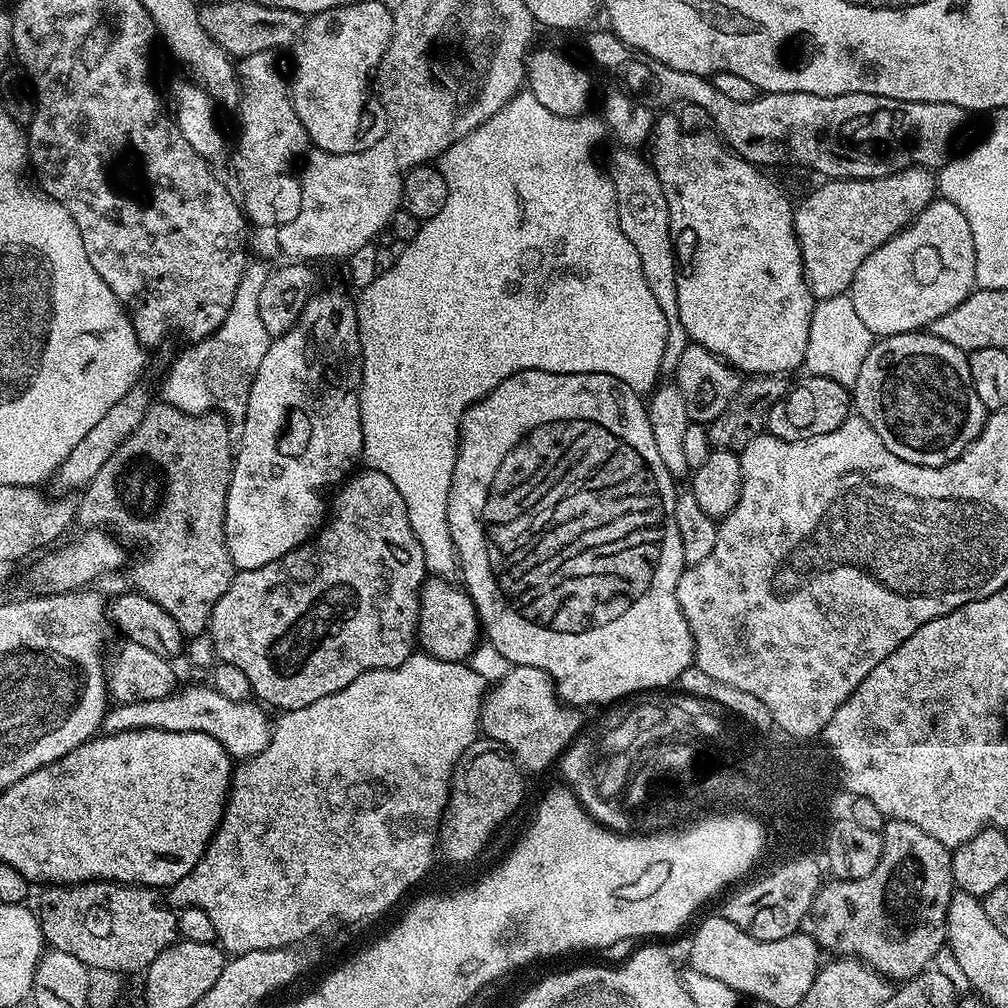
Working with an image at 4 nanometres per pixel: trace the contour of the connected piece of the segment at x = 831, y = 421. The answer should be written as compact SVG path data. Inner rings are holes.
M805 375L805 380L793 383L788 393L772 407L766 421L767 435L783 440L809 440L818 434L838 430L850 415L850 392L830 378ZM849 408L849 409L848 409Z

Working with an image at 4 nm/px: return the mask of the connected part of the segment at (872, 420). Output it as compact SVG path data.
M931 330L885 336L873 343L858 373L854 408L864 421L874 426L874 434L882 438L890 454L931 468L948 464L965 452L984 429L986 419L984 403L970 378L968 353L958 350L958 346L950 346L950 342L942 342Z

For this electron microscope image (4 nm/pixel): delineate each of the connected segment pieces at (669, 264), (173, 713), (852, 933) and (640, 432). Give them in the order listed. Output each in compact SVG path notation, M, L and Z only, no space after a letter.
M615 151L608 156L606 171L612 179L618 202L618 222L622 226L622 234L626 234L626 238L630 238L634 245L634 250L638 250L638 262L642 262L642 278L646 278L646 286L650 286L650 294L654 294L658 307L666 318L668 337L660 366L665 373L672 374L682 358L682 350L686 350L690 341L686 326L682 326L682 318L678 318L676 252L672 249L670 210L666 206L666 194L662 194L662 182L658 182L658 174L645 157L643 160L639 156L639 151Z
M184 688L172 691L168 697L154 698L153 701L130 702L109 707L104 713L102 725L105 733L126 730L170 730L171 732L197 732L214 738L224 747L233 761L243 762L256 756L272 740L273 721L259 703L252 700L234 702L218 689Z
M888 820L884 825L882 833L884 841L882 842L882 858L878 858L878 866L874 866L871 874L866 874L866 878L858 878L857 880L838 880L835 878L821 883L820 889L816 891L816 897L812 903L812 911L810 913L811 935L817 944L825 953L835 954L840 958L855 958L868 965L881 976L887 976L889 981L903 982L910 980L912 977L925 971L935 961L936 955L940 948L945 947L948 939L948 931L946 930L946 914L950 906L950 898L954 891L952 882L952 852L946 846L942 846L942 842L938 842L938 838L930 838L930 834L926 834L926 830L918 830L918 826L914 826L914 822L902 822L901 820Z
M522 370L522 371L521 371L521 372L519 372L519 373L518 373L518 374L514 374L514 375L513 375L513 376L511 376L511 377L510 377L510 378L506 378L506 379L505 379L505 380L504 380L504 381L503 381L503 382L502 382L502 383L500 383L500 384L499 384L499 386L497 386L497 387L496 387L496 389L495 389L495 390L494 390L494 391L493 391L493 392L491 392L491 393L490 393L490 394L486 394L486 395L485 395L485 396L484 396L484 397L482 397L482 398L481 398L481 399L480 399L480 400L479 400L479 402L477 402L477 404L471 404L471 406L469 406L469 407L468 407L468 409L467 409L467 410L466 410L466 414L465 414L465 415L464 415L464 417L462 417L462 418L461 418L461 419L460 419L460 445L459 445L459 446L458 446L458 454L457 454L457 455L456 455L456 461L455 461L455 462L454 462L454 474L453 474L453 475L452 475L452 481L451 481L451 482L450 482L450 494L449 494L449 495L448 495L448 521L449 521L449 522L450 522L450 538L451 538L451 539L452 539L452 541L453 541L453 542L454 542L454 546L455 546L455 547L456 547L456 554L457 554L457 557L458 557L458 568L459 568L459 571L460 571L460 572L461 572L461 573L462 573L462 572L463 572L463 571L464 571L464 580L463 580L463 579L462 579L462 584L463 584L463 587L464 587L464 588L465 588L465 589L466 589L466 591L467 591L467 593L468 593L468 597L470 597L470 599L472 599L472 600L473 600L473 602L474 602L474 603L475 603L475 604L476 604L476 612L477 612L477 614L479 614L479 615L480 615L480 626L481 626L481 629L482 629L482 632L483 632L483 635L484 635L484 636L485 636L485 637L486 637L486 640L487 640L487 643L489 643L489 644L492 644L492 645L493 645L493 646L494 646L494 650L498 650L498 654L502 654L502 658L506 658L506 659L507 659L507 660L509 660L509 662L511 662L511 664L513 664L513 665L522 665L522 666L534 666L534 667L538 667L538 668L539 668L539 669L540 669L540 670L544 670L544 671L545 671L545 672L546 672L546 674L548 674L548 675L549 675L549 676L550 676L550 678L551 678L551 679L552 679L552 680L553 680L553 682L554 682L554 684L555 684L555 685L556 685L556 695L557 695L557 696L559 696L559 697L560 697L560 699L561 699L561 701L563 701L563 703L564 703L564 704L565 704L565 705L568 705L568 706L580 706L580 705L576 705L576 704L606 704L606 705L602 705L602 706L608 706L608 705L611 705L611 704L612 704L612 703L613 703L613 702L620 702L620 701L623 701L623 700L624 700L624 699L625 699L625 698L632 698L632 697L635 697L635 696L632 696L632 695L634 695L634 694L635 694L635 692L644 692L644 693L640 693L640 694L648 694L648 693L651 693L651 692L652 692L652 691L653 691L653 690L664 690L664 689L667 689L667 688L664 688L664 687L666 687L666 686L667 686L667 684L672 684L672 685L675 685L675 684L676 684L676 683L677 683L677 681L679 681L679 679L680 679L680 675L681 675L681 674L682 674L682 670L686 670L686 669L687 669L687 668L691 668L691 667L693 667L693 664L694 664L694 657L695 657L695 655L696 655L696 647L695 647L695 646L694 646L694 642L693 642L693 641L692 641L692 635L691 635L691 634L690 634L690 626L689 626L689 625L688 625L688 623L687 623L687 622L686 622L686 618L685 618L685 617L684 617L684 615L683 615L683 614L682 614L682 610L681 610L681 609L680 609L680 607L679 607L679 606L678 606L678 598L677 598L677 597L676 597L676 587L677 587L677 586L678 586L678 578L679 578L679 577L680 577L680 575L682 575L682 573L683 573L683 572L684 572L684 569L685 569L685 567L686 567L686 565L685 565L685 563L684 563L684 559L683 559L683 558L682 558L682 538L678 538L678 522L674 522L674 502L675 502L675 501L676 501L676 494L677 494L677 491L678 491L678 488L677 488L677 485L676 485L676 486L674 486L674 485L672 485L672 484L675 484L675 483L674 483L674 478L673 478L673 477L672 477L672 475L670 475L670 474L669 474L669 473L668 473L668 471L667 471L667 470L666 470L666 466L665 466L665 464L664 464L664 463L662 463L662 457L661 457L661 456L660 456L660 455L658 455L658 446L654 446L654 434L653 434L653 433L652 433L652 431L650 431L650 418L649 418L649 417L648 417L648 410L647 410L647 407L646 407L646 404L645 404L645 401L644 401L644 400L643 400L643 399L642 399L642 396L641 396L641 393L638 393L638 392L635 392L635 391L634 391L634 390L630 390L630 386L626 386L626 382L618 382L618 378L610 378L610 374L590 374L590 373L589 373L589 372L587 372L587 373L586 373L586 374L554 374L554 373L553 373L553 372L547 372L547 371L546 371L546 370Z

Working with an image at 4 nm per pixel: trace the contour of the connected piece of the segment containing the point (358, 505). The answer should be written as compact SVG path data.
M371 470L363 471L349 475L335 489L330 500L330 515L313 539L306 544L299 544L293 552L266 566L258 566L258 570L237 571L232 577L226 594L222 594L222 598L218 598L218 602L212 606L210 639L215 648L215 655L223 663L238 666L238 670L242 670L242 674L250 678L253 697L263 702L269 709L276 708L275 710L280 712L293 712L302 706L310 706L310 702L318 702L318 698L326 698L342 690L342 686L350 686L350 682L354 682L358 674L370 670L397 668L417 651L416 627L420 621L420 589L426 579L422 546L418 538L414 538L414 530L406 514L406 502L402 502L402 494L398 494L398 486L394 486L394 482L386 478L386 474Z

